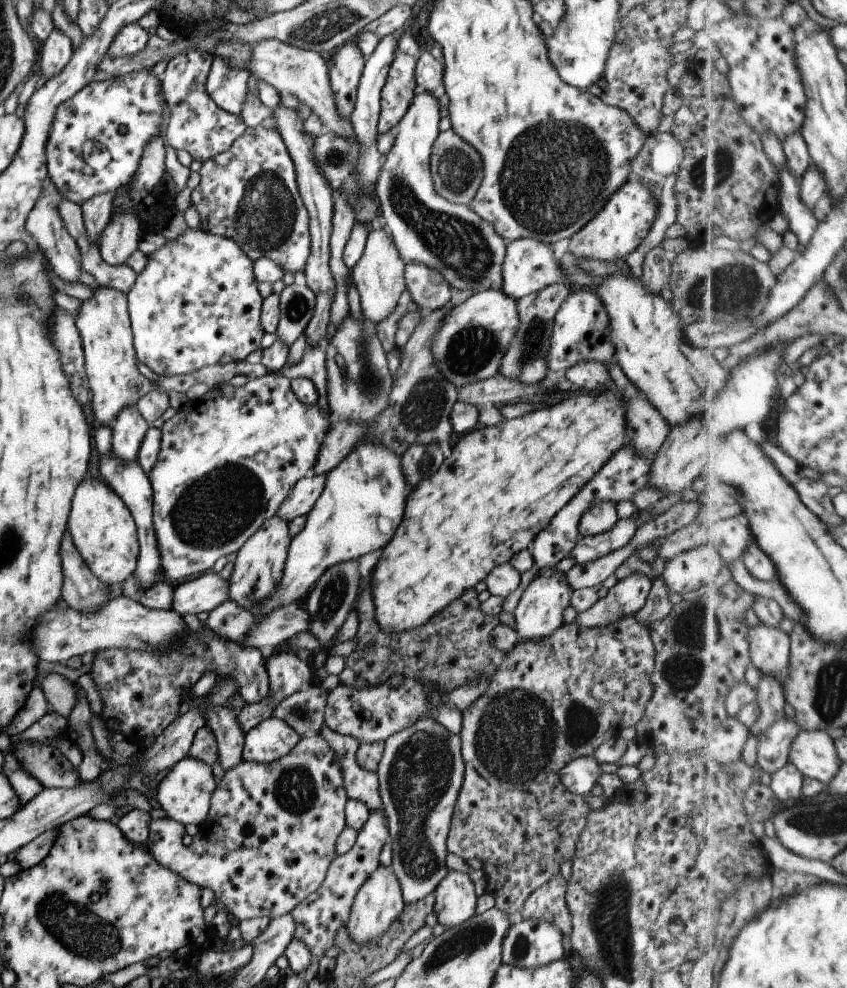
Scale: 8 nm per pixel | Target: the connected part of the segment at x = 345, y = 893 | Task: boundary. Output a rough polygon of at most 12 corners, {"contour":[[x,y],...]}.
{"contour":[[371,812],[322,886],[292,910],[294,938],[321,958],[390,840]]}

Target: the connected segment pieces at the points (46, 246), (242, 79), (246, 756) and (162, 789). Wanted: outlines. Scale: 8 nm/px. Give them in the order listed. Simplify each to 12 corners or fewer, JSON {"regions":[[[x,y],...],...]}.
{"regions":[[[46,180],[28,215],[49,268],[66,284],[82,274],[78,245],[58,206],[64,196]],[[213,56],[206,92],[240,116],[248,98],[248,67],[234,70]],[[268,717],[244,736],[243,760],[272,764],[301,736]],[[189,756],[158,784],[170,819],[203,826],[216,788],[212,767]]]}

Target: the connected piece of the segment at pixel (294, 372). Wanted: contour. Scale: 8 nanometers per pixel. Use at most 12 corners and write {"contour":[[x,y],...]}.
{"contour":[[325,343],[307,349],[298,364],[279,374],[312,380],[320,396],[317,405],[328,414]]}

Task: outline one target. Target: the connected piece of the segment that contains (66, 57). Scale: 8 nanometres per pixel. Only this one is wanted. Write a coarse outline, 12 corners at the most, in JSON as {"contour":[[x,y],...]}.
{"contour":[[55,28],[39,51],[40,75],[52,80],[68,66],[71,40]]}

